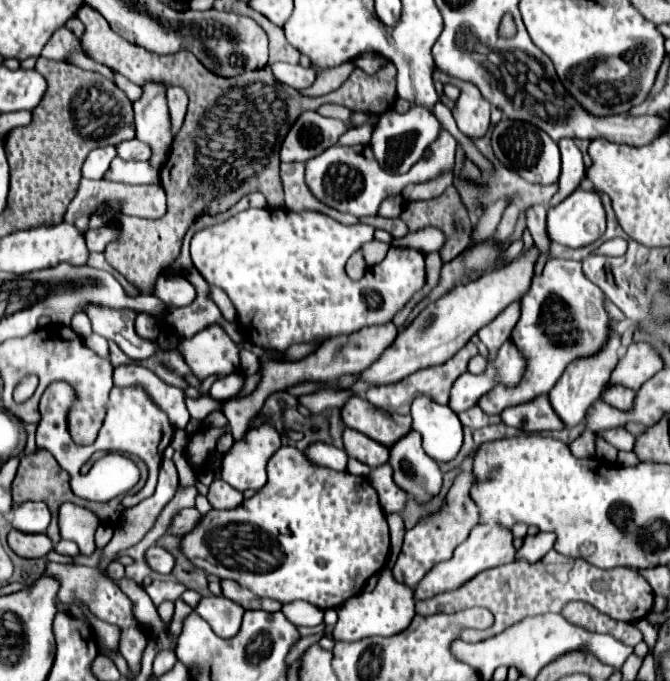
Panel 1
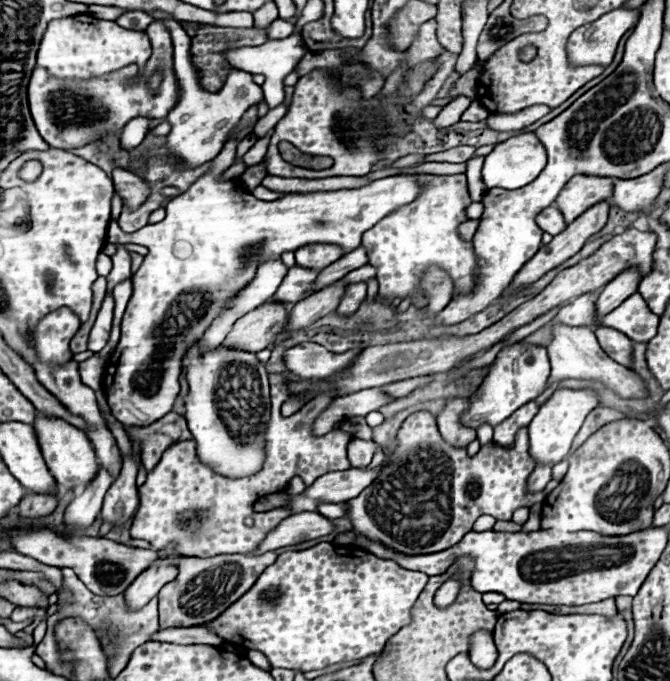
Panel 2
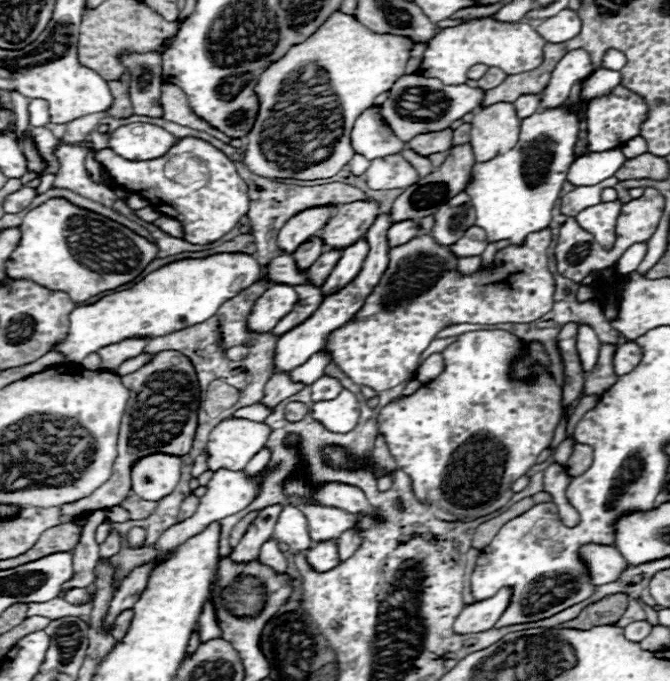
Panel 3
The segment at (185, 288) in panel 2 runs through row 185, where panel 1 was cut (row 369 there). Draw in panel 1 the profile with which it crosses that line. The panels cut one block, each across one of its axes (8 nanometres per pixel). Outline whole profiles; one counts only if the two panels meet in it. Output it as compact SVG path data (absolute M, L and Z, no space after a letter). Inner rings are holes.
M534 248L522 254L520 258L512 260L502 270L484 274L482 278L466 286L456 286L456 290L448 292L438 302L430 304L424 312L420 312L420 316L408 328L400 332L394 344L380 356L380 360L376 360L368 370L360 374L362 380L376 382L378 386L392 384L416 370L448 362L482 326L486 326L492 318L496 318L508 304L520 300L520 296L530 286L536 260L538 260L538 250ZM220 324L206 326L192 338L182 340L180 352L182 356L186 354L186 364L200 380L208 378L210 374L224 378L240 366L240 346L230 340Z

